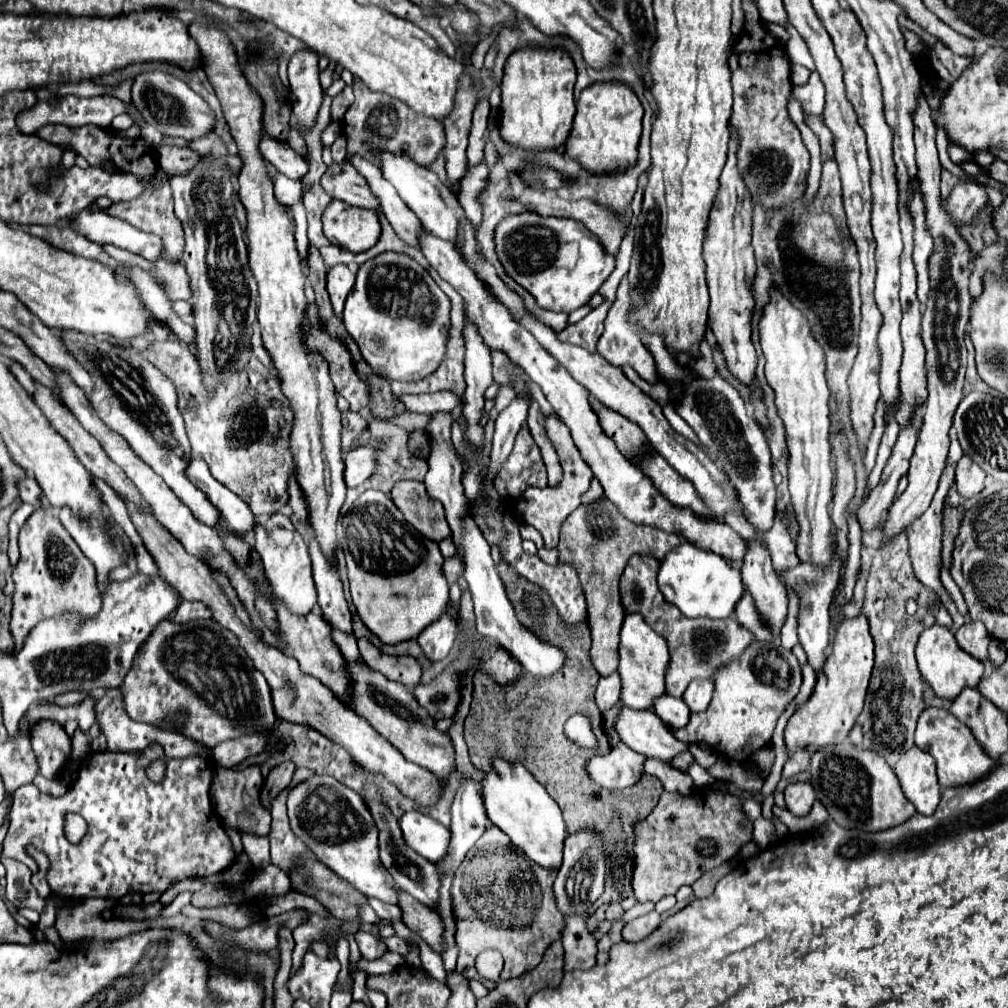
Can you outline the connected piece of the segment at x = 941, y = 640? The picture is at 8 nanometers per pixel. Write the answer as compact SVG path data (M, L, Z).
M932 625L920 635L918 645L916 645L916 661L918 661L918 669L922 673L922 679L926 679L930 683L930 687L934 689L934 693L938 697L944 697L950 701L966 685L976 687L984 675L984 663L978 659L972 659L964 649L960 649L954 633L942 625Z

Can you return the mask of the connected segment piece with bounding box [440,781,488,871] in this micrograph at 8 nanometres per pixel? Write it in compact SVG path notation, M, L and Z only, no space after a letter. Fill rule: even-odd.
M466 781L452 805L452 841L450 841L450 851L448 857L440 863L442 871L448 867L460 865L468 849L482 837L486 829L488 817L482 805L482 797L472 781Z

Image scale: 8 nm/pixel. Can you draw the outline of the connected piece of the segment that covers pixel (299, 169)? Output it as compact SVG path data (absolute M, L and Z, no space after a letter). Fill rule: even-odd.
M262 131L260 151L266 161L270 161L280 173L284 173L290 179L302 179L308 171L306 161L286 141L274 139L266 131Z

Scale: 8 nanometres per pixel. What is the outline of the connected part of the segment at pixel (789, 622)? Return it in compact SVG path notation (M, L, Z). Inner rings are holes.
M788 589L788 597L794 601L790 601L788 619L786 619L786 625L782 627L780 641L784 649L792 649L798 643L798 593L794 589Z

